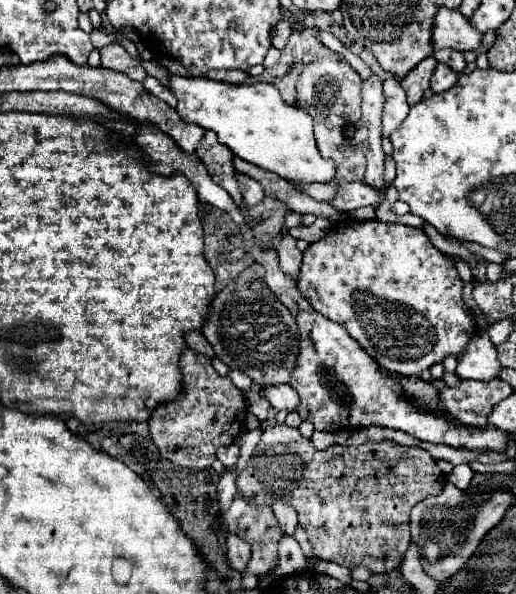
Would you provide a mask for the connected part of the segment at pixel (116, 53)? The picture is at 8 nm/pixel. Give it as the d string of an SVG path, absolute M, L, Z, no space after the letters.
M108 44L104 48L100 48L100 56L102 56L102 66L104 68L112 68L118 72L124 72L128 78L142 82L146 76L146 70L140 66L140 62L136 58L132 58L124 46L120 44Z

